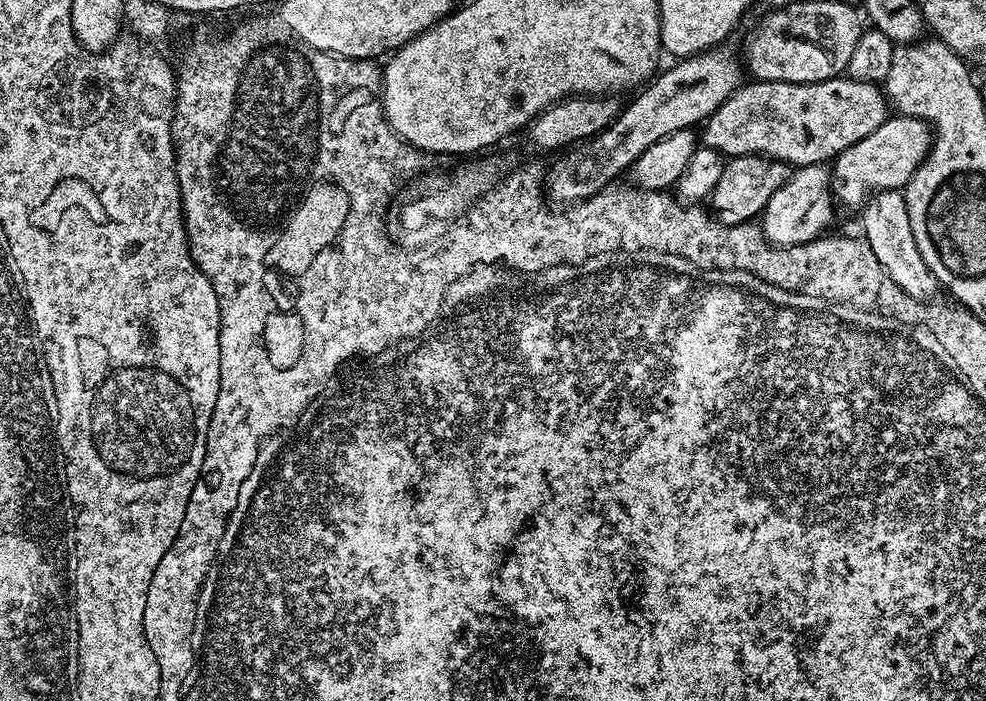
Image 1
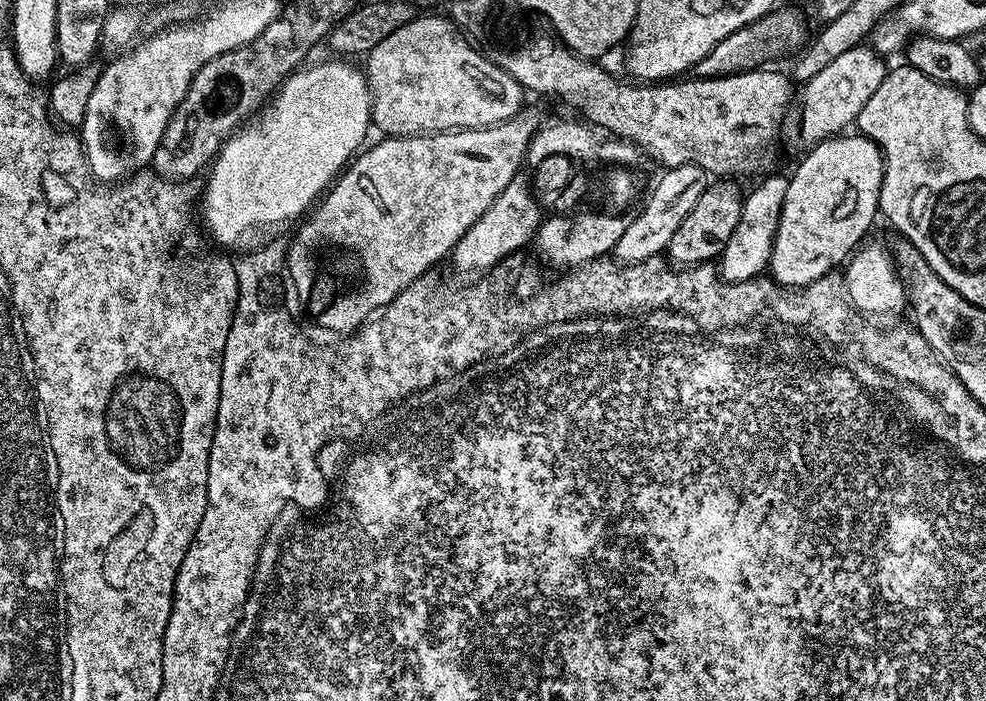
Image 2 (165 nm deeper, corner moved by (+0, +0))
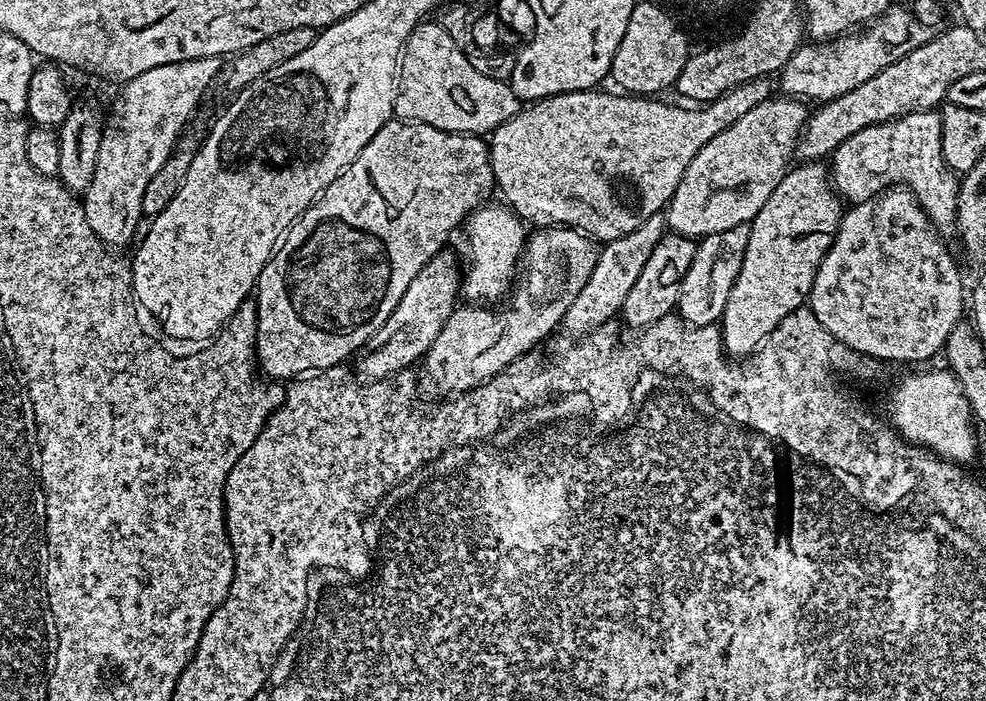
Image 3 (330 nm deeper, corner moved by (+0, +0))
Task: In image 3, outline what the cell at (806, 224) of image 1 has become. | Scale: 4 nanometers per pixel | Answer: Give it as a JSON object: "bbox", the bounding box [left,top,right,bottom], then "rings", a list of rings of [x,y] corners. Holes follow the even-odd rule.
{"bbox":[678,224,750,328],"rings":[[[743,224],[734,226],[734,230],[722,230],[718,234],[710,234],[697,243],[694,262],[690,262],[690,270],[686,270],[686,278],[680,283],[678,315],[685,324],[707,328],[715,325],[723,317],[726,302],[730,298],[730,290],[738,278],[738,270],[742,270],[742,258],[746,258],[746,242],[750,242],[750,227]]]}

